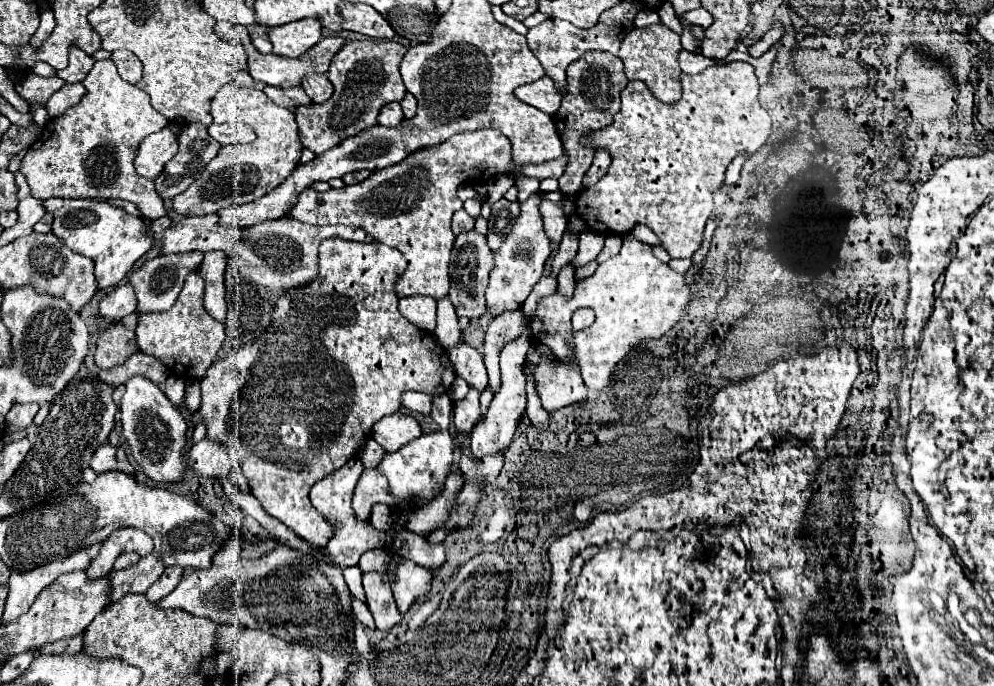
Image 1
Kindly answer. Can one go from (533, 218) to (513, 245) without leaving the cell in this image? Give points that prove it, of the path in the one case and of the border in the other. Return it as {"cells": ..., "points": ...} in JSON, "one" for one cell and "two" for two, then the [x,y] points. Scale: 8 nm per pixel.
{"cells":"one","points":[[522,232]]}

